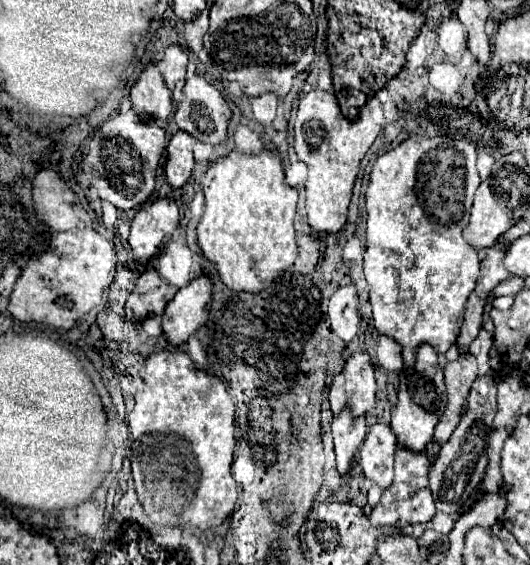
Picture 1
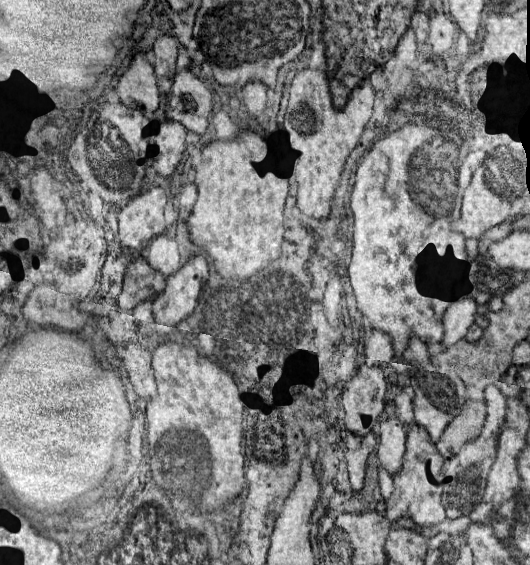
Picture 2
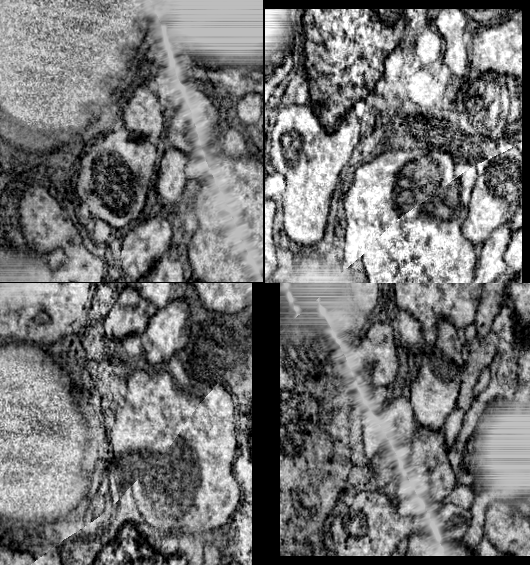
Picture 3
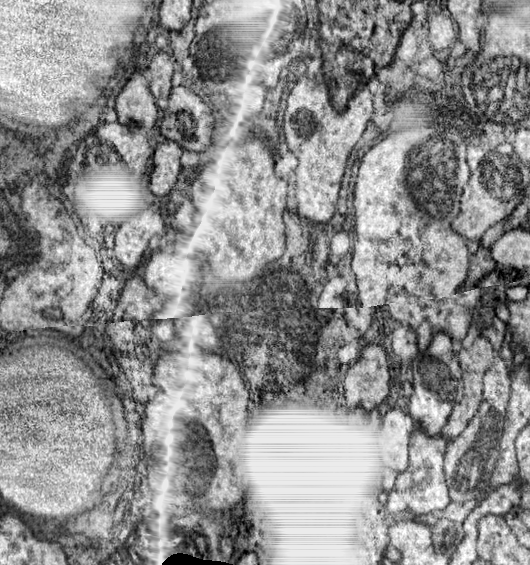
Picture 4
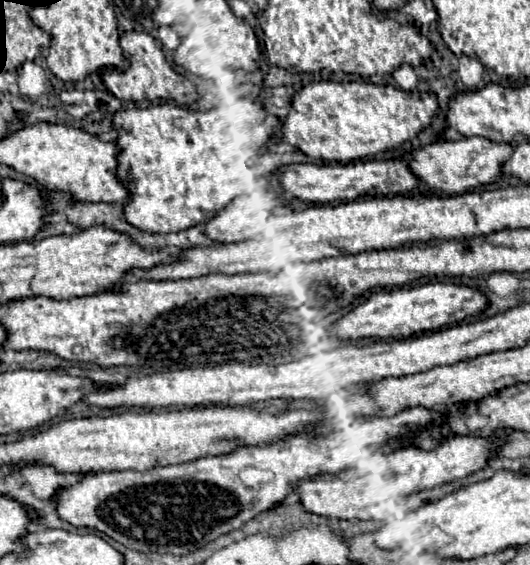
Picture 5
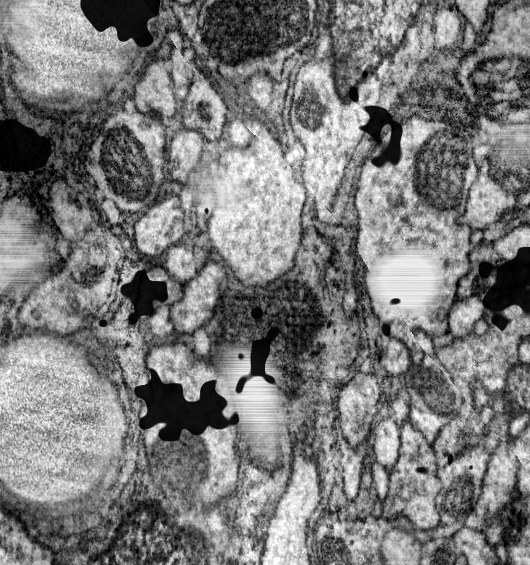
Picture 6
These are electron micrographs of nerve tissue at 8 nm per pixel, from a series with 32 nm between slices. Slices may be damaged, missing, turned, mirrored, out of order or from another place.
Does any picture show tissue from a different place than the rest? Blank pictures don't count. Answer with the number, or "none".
5

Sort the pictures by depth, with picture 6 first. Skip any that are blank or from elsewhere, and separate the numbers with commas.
6, 2, 4, 1, 3

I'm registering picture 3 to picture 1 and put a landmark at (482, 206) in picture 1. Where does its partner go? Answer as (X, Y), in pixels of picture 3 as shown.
(480, 198)

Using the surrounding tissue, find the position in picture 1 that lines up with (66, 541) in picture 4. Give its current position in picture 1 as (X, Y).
(55, 535)

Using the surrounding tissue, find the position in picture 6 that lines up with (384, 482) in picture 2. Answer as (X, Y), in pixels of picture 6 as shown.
(379, 486)

